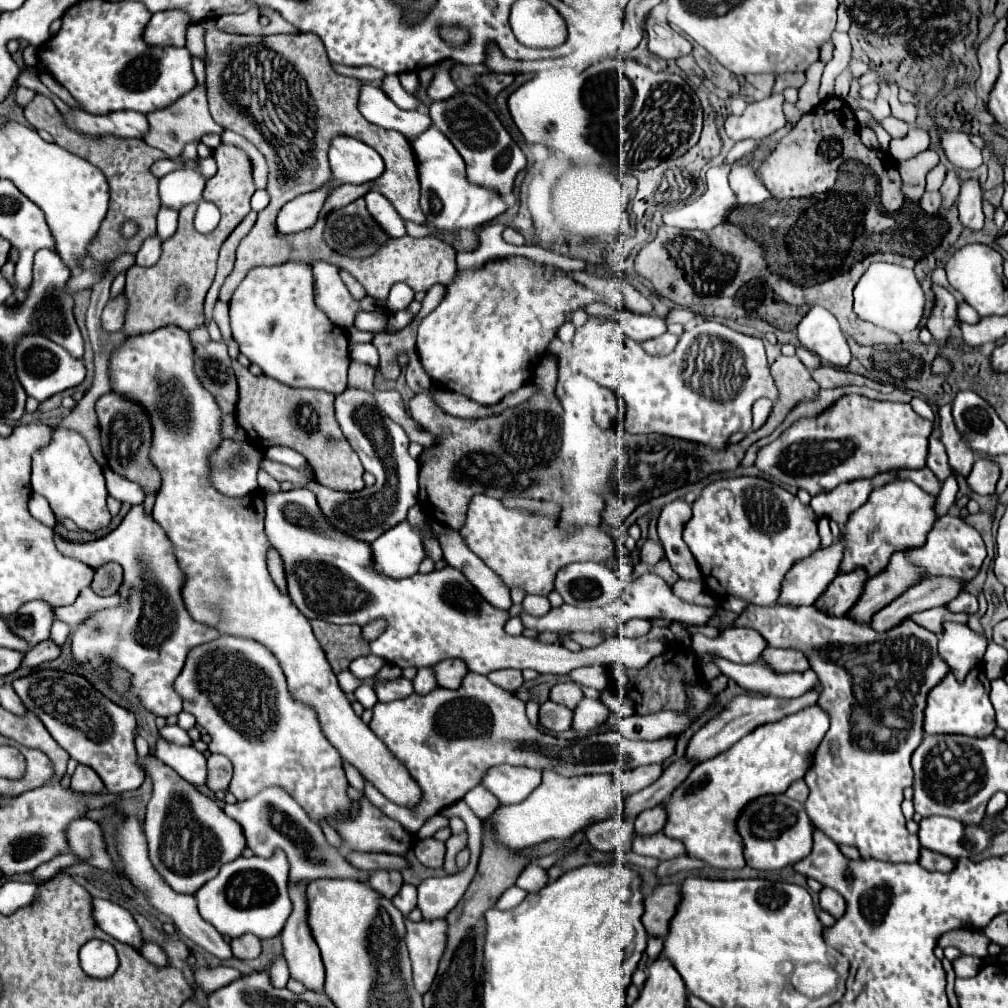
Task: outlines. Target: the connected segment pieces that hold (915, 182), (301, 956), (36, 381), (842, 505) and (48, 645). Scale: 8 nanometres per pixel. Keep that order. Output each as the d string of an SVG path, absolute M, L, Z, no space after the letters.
M931 148L920 152L914 158L900 162L900 176L904 178L904 198L918 200L924 194L926 174L939 163L938 154Z
M288 884L288 894L290 894L290 900L294 904L294 910L282 930L282 952L284 952L284 958L290 966L290 976L294 980L300 980L306 984L308 990L316 990L316 992L322 992L324 990L324 964L322 964L322 958L320 958L320 952L318 952L318 946L314 944L314 936L310 932L310 926L308 926L308 920L306 920L306 908L308 908L308 900L306 900L306 884Z
M24 336L24 338L20 338L14 356L16 356L18 380L26 388L28 396L34 396L40 402L62 392L62 390L66 390L66 388L78 386L86 378L84 362L80 358L70 356L68 352L64 352L62 346L54 344L52 340L48 340L44 336L28 336L28 338Z
M880 472L870 480L850 480L846 484L838 484L838 488L830 492L822 492L812 498L810 506L818 516L828 516L840 528L844 528L848 516L858 510L870 496L870 492L878 486L884 486L896 478L896 472Z
M46 640L46 642L42 642L42 644L36 644L36 646L34 646L26 656L24 656L22 666L36 668L36 666L40 666L42 662L48 662L48 660L58 658L60 654L62 654L62 648L60 648L56 642Z

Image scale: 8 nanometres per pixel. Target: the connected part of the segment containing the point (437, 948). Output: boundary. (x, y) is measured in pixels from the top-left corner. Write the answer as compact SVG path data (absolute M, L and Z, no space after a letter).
M406 918L406 946L414 968L414 988L426 994L446 948L446 918L412 922Z

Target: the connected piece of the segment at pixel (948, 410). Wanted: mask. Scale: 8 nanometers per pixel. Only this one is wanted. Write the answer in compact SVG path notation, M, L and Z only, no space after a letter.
M946 406L944 410L940 410L940 430L942 430L942 442L946 446L952 470L956 470L962 476L968 476L974 466L976 454L966 442L962 442L962 436L956 432L956 426L952 420L952 406Z

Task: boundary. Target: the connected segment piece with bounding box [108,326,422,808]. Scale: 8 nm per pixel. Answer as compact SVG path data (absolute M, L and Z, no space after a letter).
M164 326L153 332L126 336L126 340L118 348L114 348L110 356L108 374L110 374L112 392L120 394L126 400L134 400L136 404L142 404L150 416L150 424L154 428L150 458L162 476L162 488L156 496L152 518L162 526L162 530L166 532L166 536L176 548L178 566L186 576L182 584L182 600L190 616L196 622L216 628L220 634L248 638L266 646L280 662L288 678L290 694L296 700L316 708L320 726L326 738L340 752L340 756L352 766L356 766L360 774L390 802L396 802L406 808L414 808L422 798L422 790L418 788L418 782L412 780L406 766L402 766L392 756L392 752L368 728L368 724L364 724L362 718L356 716L350 700L338 686L336 674L332 672L326 654L322 652L318 640L314 638L310 620L302 616L302 612L298 612L298 608L292 604L288 594L278 590L278 586L274 584L268 572L266 554L270 550L270 542L264 534L264 494L260 490L254 490L244 498L228 498L222 496L212 486L210 454L222 442L222 432L220 432L222 412L214 396L206 388L202 390L202 382L194 372L194 348L190 344L188 332L176 326Z

